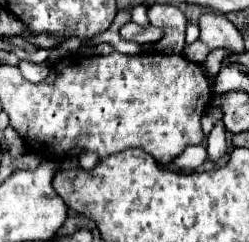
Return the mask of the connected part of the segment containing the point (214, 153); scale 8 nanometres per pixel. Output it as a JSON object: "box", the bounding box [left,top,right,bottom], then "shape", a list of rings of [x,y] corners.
{"box":[207,121,227,161],"shape":[[[217,121],[213,125],[213,131],[207,139],[207,159],[209,161],[219,161],[223,159],[227,153],[227,143],[225,143],[225,125],[223,121]]]}

